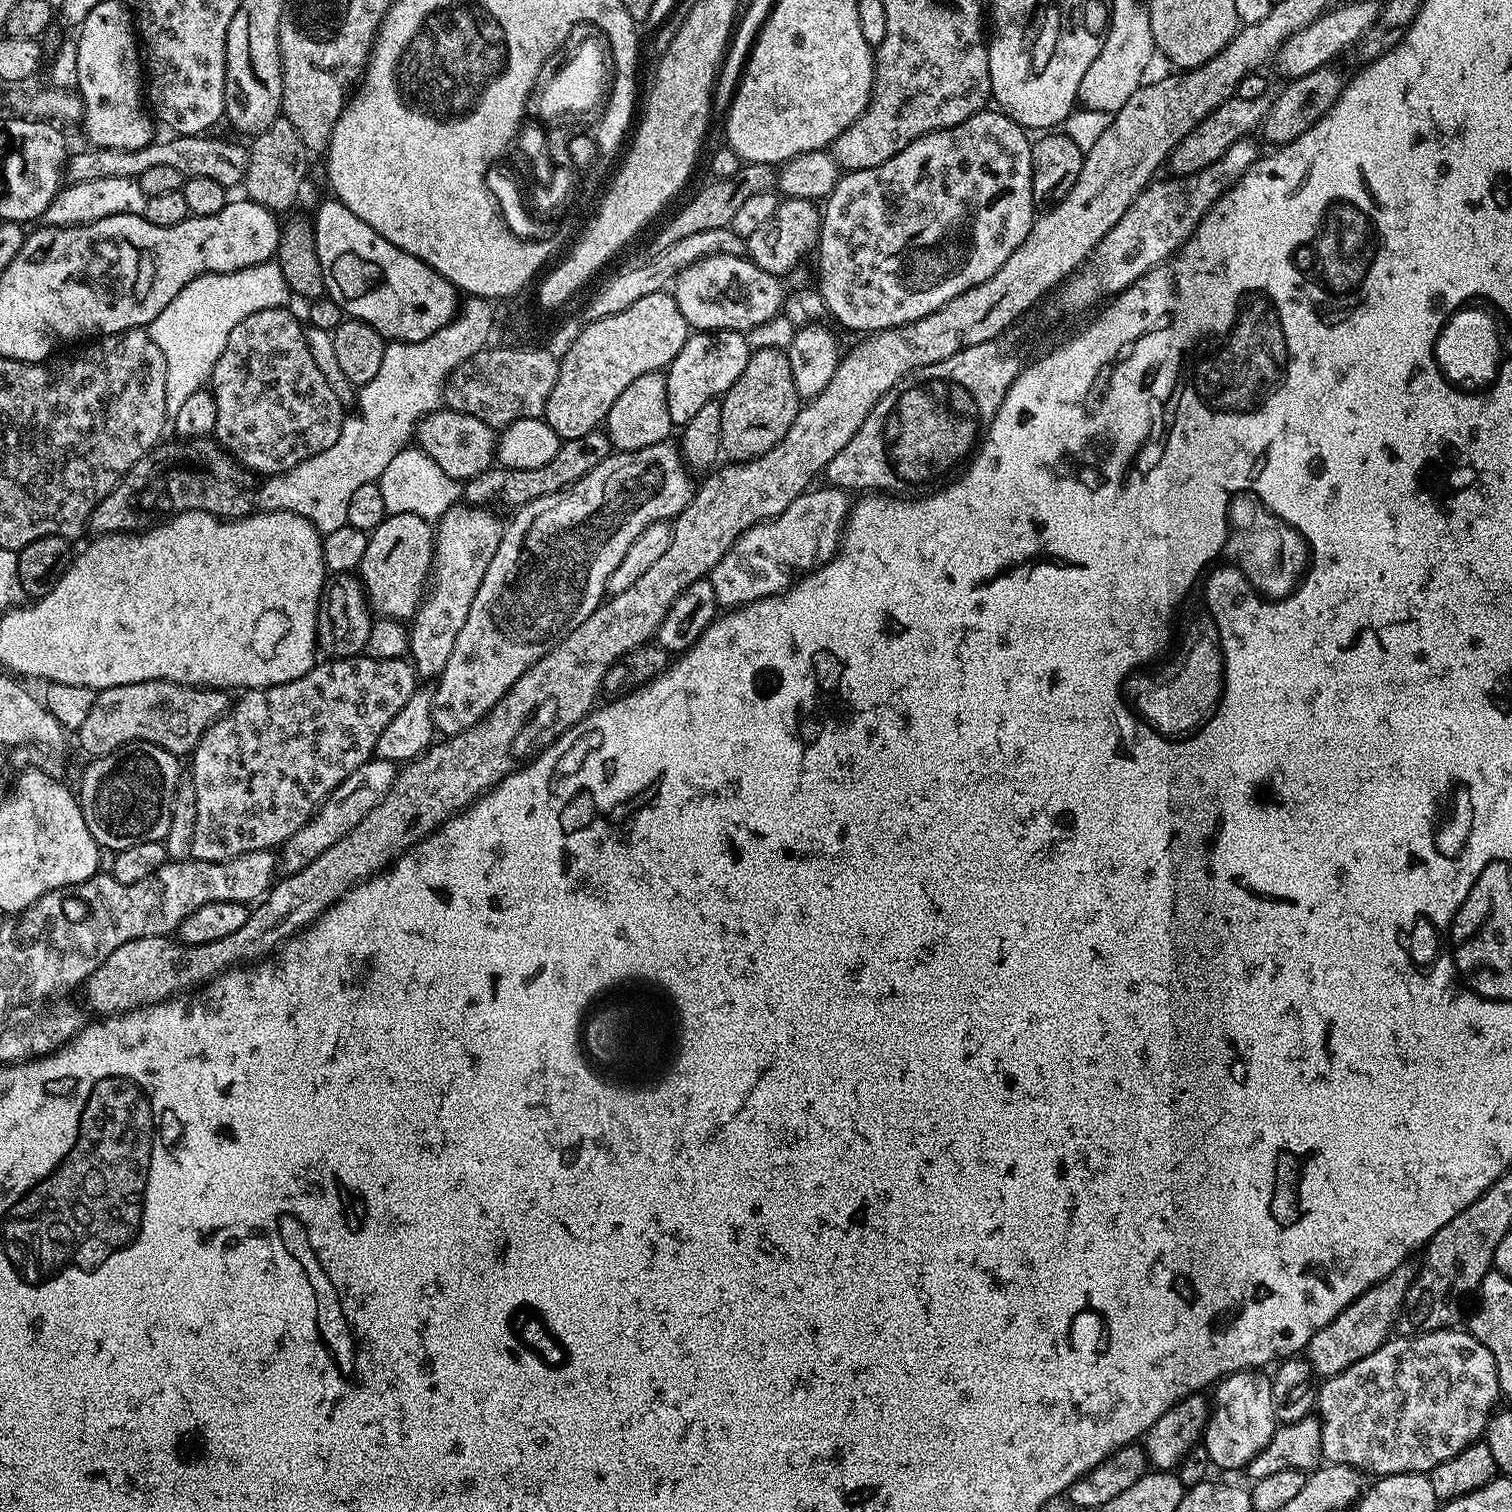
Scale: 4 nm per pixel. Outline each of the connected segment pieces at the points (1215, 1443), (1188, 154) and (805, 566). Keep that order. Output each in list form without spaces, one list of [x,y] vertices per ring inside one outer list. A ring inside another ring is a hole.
[[[1260,1370],[1230,1372],[1215,1385],[1216,1397],[1211,1397],[1208,1424],[1202,1442],[1213,1465],[1220,1468],[1247,1469],[1248,1463],[1264,1449],[1276,1432],[1278,1421],[1274,1414],[1272,1382]]]
[[[1269,97],[1240,99],[1233,98],[1218,105],[1205,120],[1194,126],[1194,130],[1190,130],[1190,134],[1186,134],[1186,138],[1182,138],[1182,142],[1178,142],[1178,146],[1174,146],[1172,155],[1166,161],[1166,168],[1169,168],[1172,176],[1189,176],[1198,174],[1198,170],[1206,170],[1206,166],[1210,166],[1210,162],[1218,162],[1218,158],[1222,158],[1222,154],[1226,154],[1234,142],[1251,137],[1259,129],[1260,121],[1268,112]]]
[[[816,486],[803,492],[798,498],[794,498],[794,502],[790,502],[790,506],[786,506],[786,510],[782,510],[782,514],[746,530],[730,546],[726,555],[712,567],[710,579],[714,586],[716,603],[721,609],[743,608],[745,604],[753,604],[767,596],[779,596],[801,576],[816,571],[832,560],[840,547],[840,537],[844,535],[844,522],[850,511],[850,499],[848,500],[849,493],[845,489],[823,487]]]

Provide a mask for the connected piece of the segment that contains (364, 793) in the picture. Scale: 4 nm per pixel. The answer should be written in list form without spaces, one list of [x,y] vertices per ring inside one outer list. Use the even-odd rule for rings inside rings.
[[[379,758],[358,766],[358,770],[354,770],[354,774],[346,778],[346,782],[339,784],[324,799],[320,811],[310,817],[306,826],[302,826],[302,830],[298,830],[282,845],[278,852],[279,867],[285,873],[302,870],[310,866],[310,862],[314,862],[314,858],[318,858],[322,850],[330,850],[330,846],[334,846],[338,838],[346,838],[346,834],[350,834],[350,830],[354,830],[354,826],[358,826],[358,822],[362,822],[362,818],[366,818],[366,814],[370,814],[370,810],[374,810],[378,802],[382,802],[382,798],[396,781],[397,771],[397,765],[393,761]]]

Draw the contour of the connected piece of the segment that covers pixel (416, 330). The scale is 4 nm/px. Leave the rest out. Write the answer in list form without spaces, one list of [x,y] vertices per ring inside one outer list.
[[[328,198],[314,215],[314,225],[326,296],[341,308],[345,317],[366,322],[378,330],[385,341],[409,344],[430,338],[430,334],[442,330],[442,326],[458,315],[458,289],[450,281],[414,254],[406,254],[406,250],[394,246],[394,242],[386,242],[382,234],[366,226],[366,222],[362,222],[362,218],[358,218],[358,214],[354,214],[354,210],[350,210],[341,200]]]

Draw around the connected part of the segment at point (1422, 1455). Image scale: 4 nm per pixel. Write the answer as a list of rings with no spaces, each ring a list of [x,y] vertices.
[[[1459,1327],[1424,1330],[1411,1338],[1404,1334],[1389,1338],[1385,1340],[1381,1348],[1374,1350],[1374,1354],[1366,1354],[1366,1358],[1354,1362],[1352,1366],[1338,1374],[1327,1377],[1321,1384],[1324,1385],[1321,1386],[1320,1393],[1318,1388],[1314,1396],[1314,1408],[1318,1413],[1322,1430],[1323,1459],[1329,1464],[1345,1464],[1364,1474],[1376,1472],[1377,1477],[1393,1476],[1403,1472],[1427,1474],[1434,1466],[1446,1462],[1446,1458],[1454,1458],[1454,1454],[1466,1450],[1468,1444],[1477,1443],[1481,1439],[1488,1425],[1488,1419],[1492,1417],[1493,1412],[1497,1411],[1502,1400],[1498,1386],[1498,1370],[1494,1366],[1494,1354],[1490,1354],[1490,1350],[1486,1350],[1486,1346],[1482,1346],[1482,1342],[1478,1342],[1478,1338],[1474,1338],[1471,1332],[1461,1330]]]

